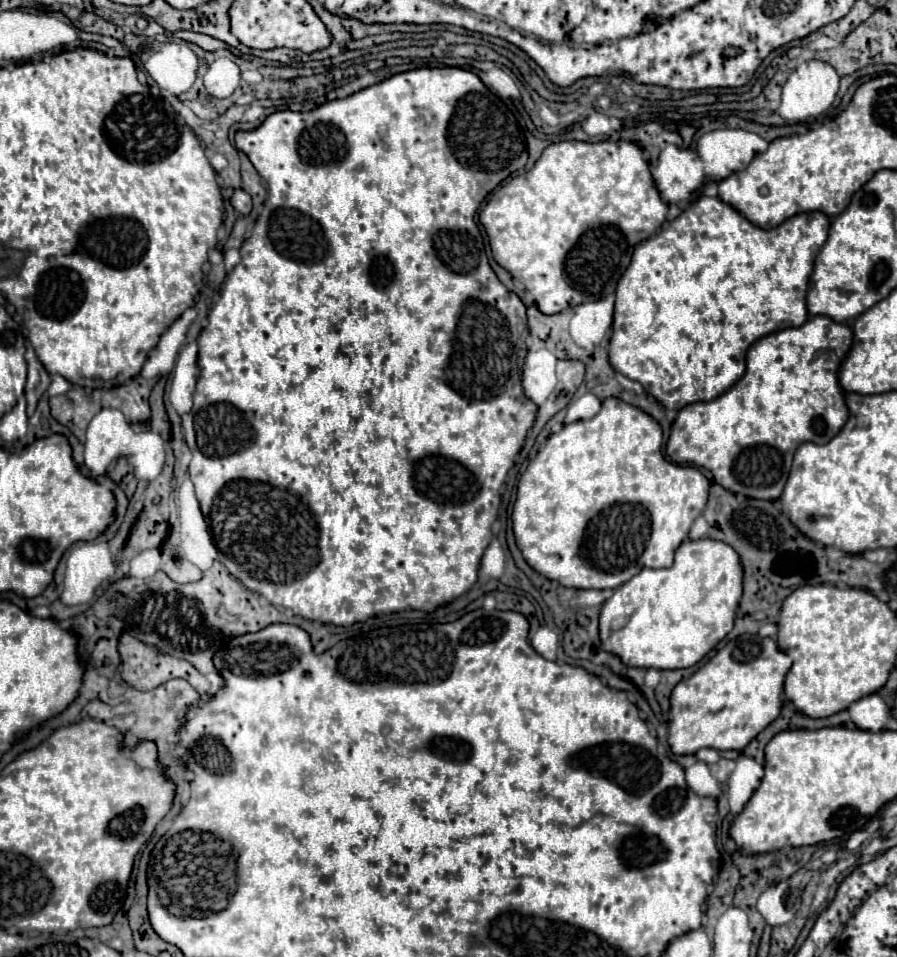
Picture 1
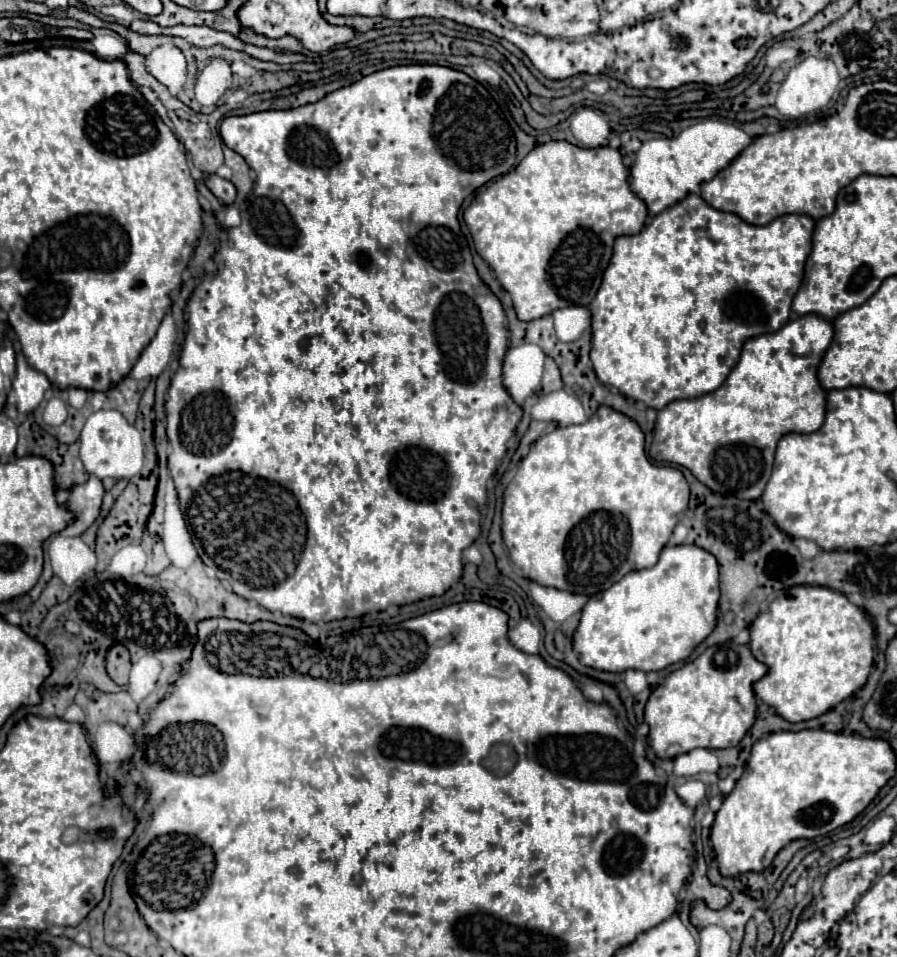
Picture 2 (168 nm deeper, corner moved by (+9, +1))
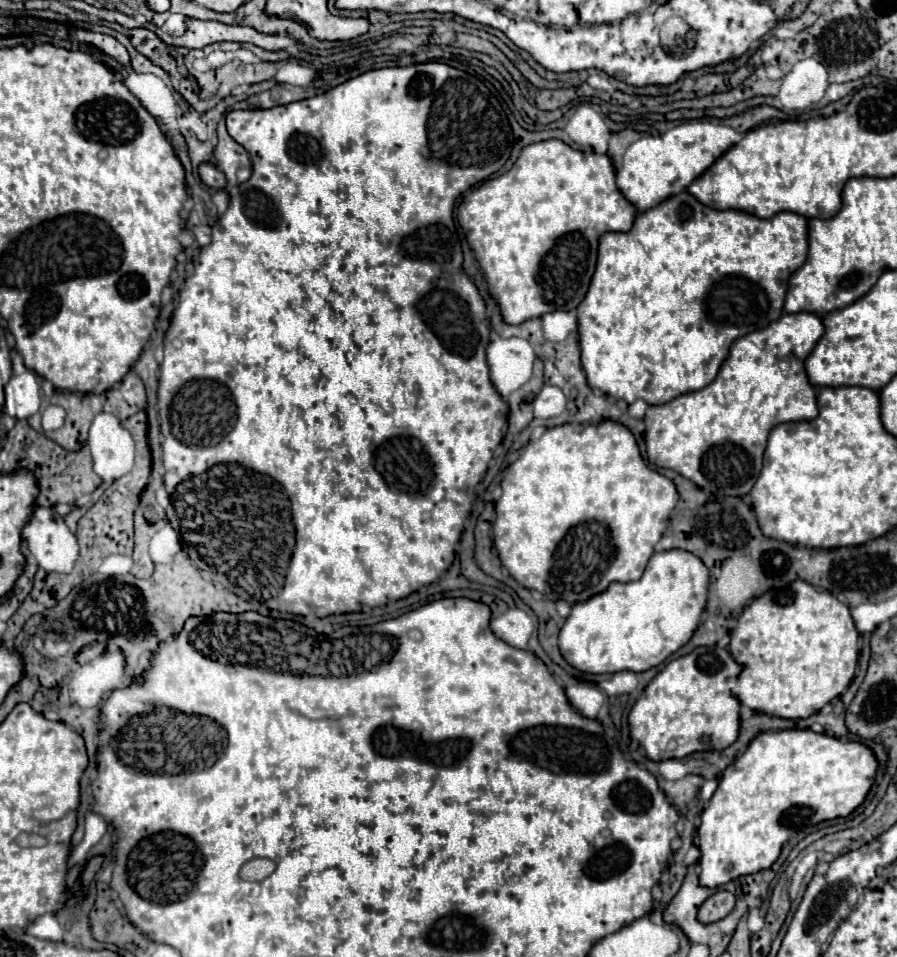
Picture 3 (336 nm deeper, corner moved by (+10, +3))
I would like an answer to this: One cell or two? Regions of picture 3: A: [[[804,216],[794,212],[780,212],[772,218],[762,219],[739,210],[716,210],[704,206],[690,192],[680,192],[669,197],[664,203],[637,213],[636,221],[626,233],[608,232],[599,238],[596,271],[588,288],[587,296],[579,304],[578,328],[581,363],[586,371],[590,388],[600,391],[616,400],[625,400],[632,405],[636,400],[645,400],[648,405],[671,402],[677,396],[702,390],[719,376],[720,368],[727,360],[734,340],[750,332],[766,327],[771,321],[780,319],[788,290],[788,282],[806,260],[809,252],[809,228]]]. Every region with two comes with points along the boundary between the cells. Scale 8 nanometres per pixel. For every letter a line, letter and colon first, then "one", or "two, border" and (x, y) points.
A: one

